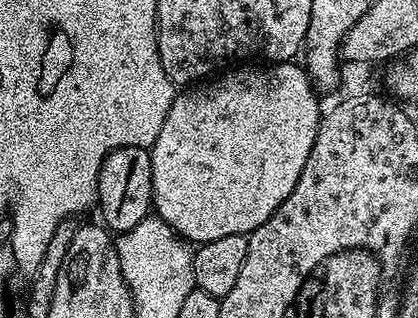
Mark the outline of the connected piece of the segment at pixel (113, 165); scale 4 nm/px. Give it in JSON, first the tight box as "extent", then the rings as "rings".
{"extent":[97,146,153,235],"rings":[[[122,146],[111,150],[101,164],[97,210],[103,213],[102,225],[116,235],[141,224],[153,210],[151,197],[151,151],[145,146]]]}

